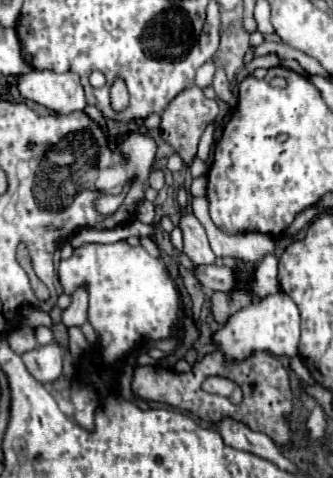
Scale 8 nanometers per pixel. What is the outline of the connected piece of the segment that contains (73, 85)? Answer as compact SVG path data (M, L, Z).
M30 71L28 75L18 75L18 91L24 99L36 101L56 115L68 115L72 111L82 111L84 89L76 73L54 73L54 71Z

